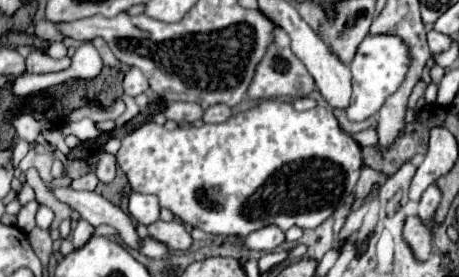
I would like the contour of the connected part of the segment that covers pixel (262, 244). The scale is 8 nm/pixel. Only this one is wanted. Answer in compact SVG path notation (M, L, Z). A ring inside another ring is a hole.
M265 226L241 238L241 246L245 250L257 250L257 252L273 252L283 242L285 234L277 226Z

